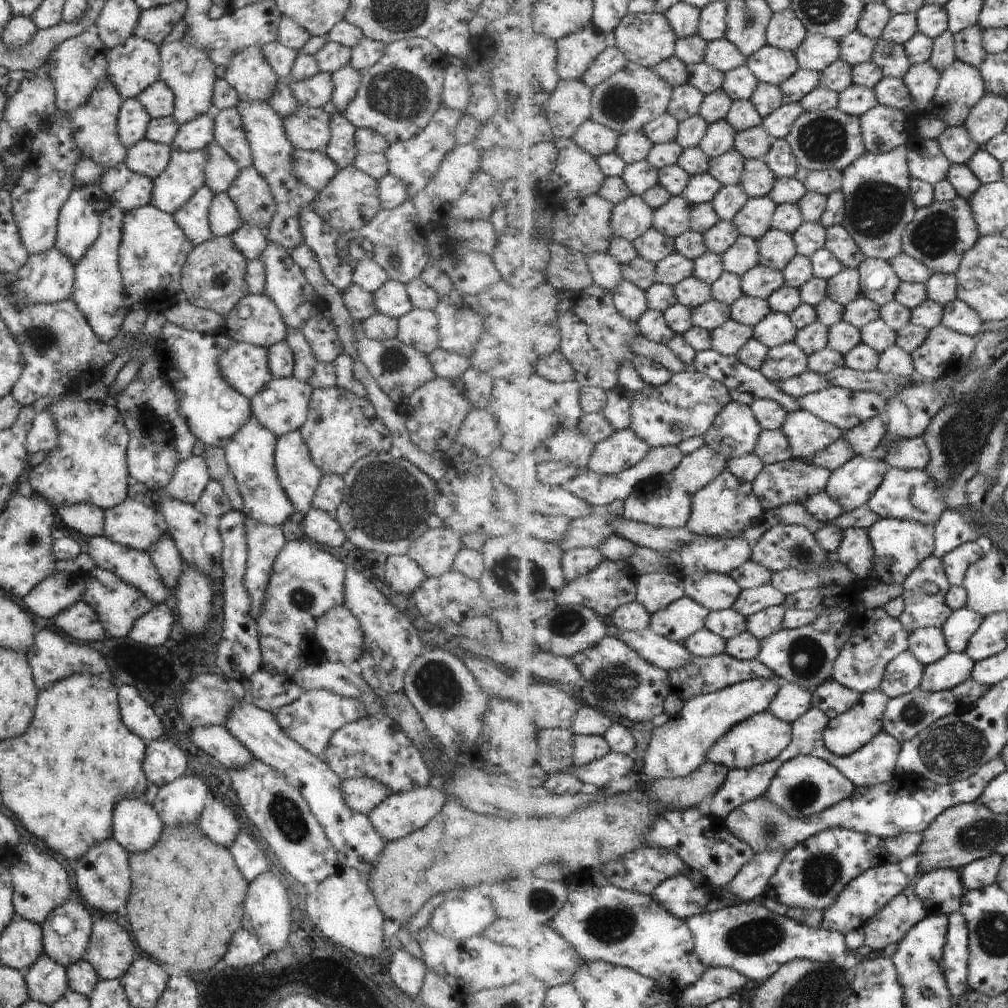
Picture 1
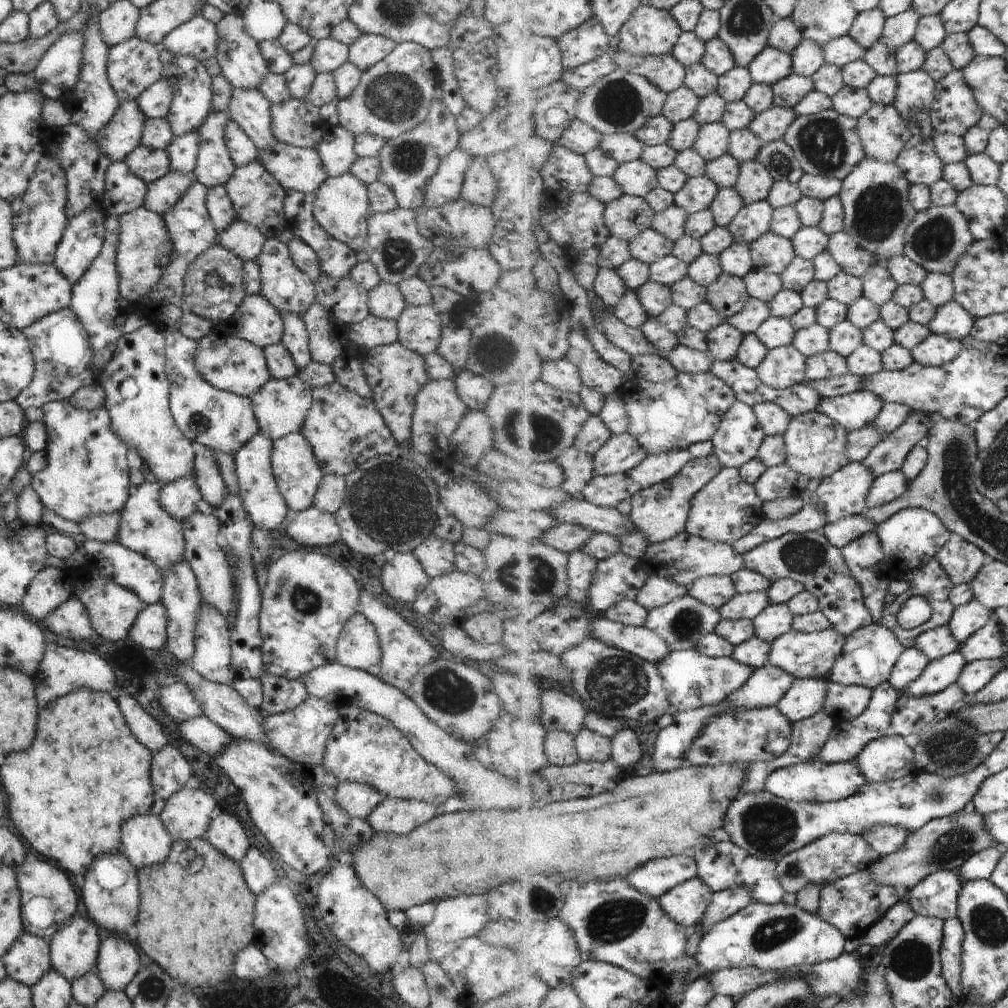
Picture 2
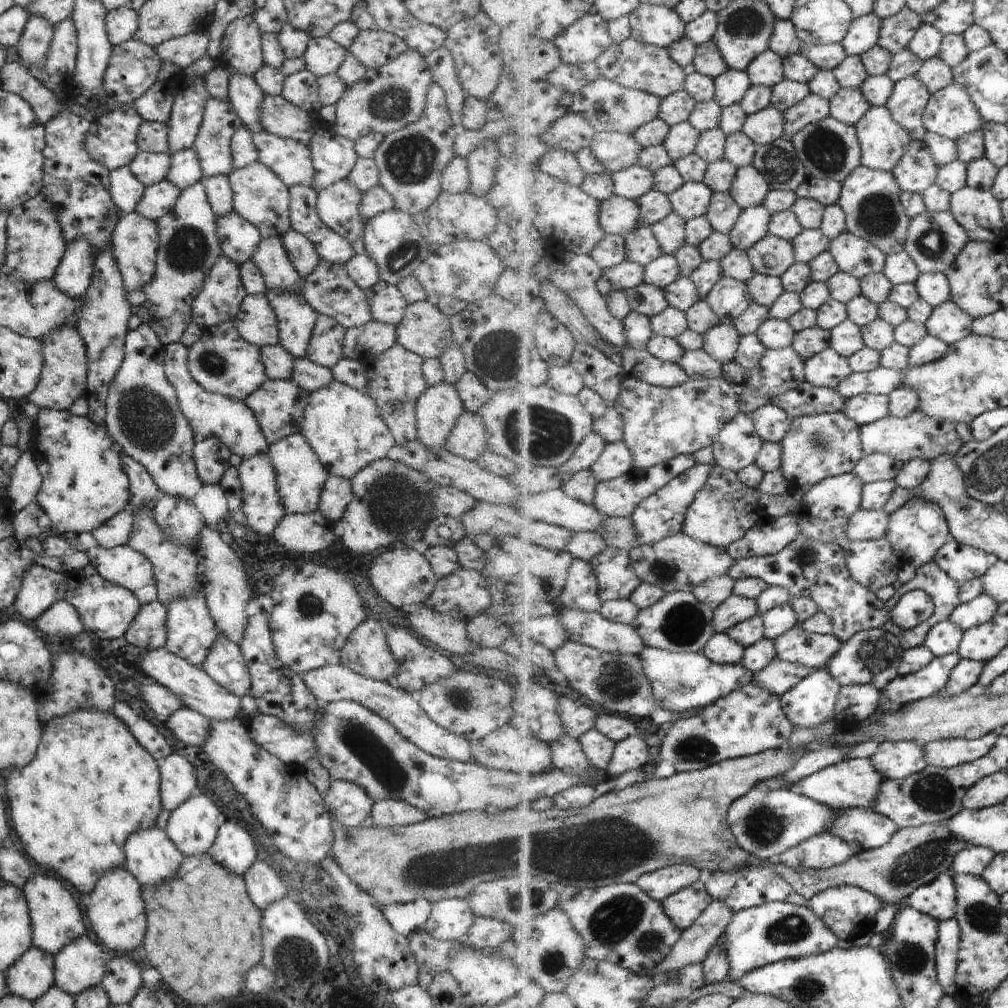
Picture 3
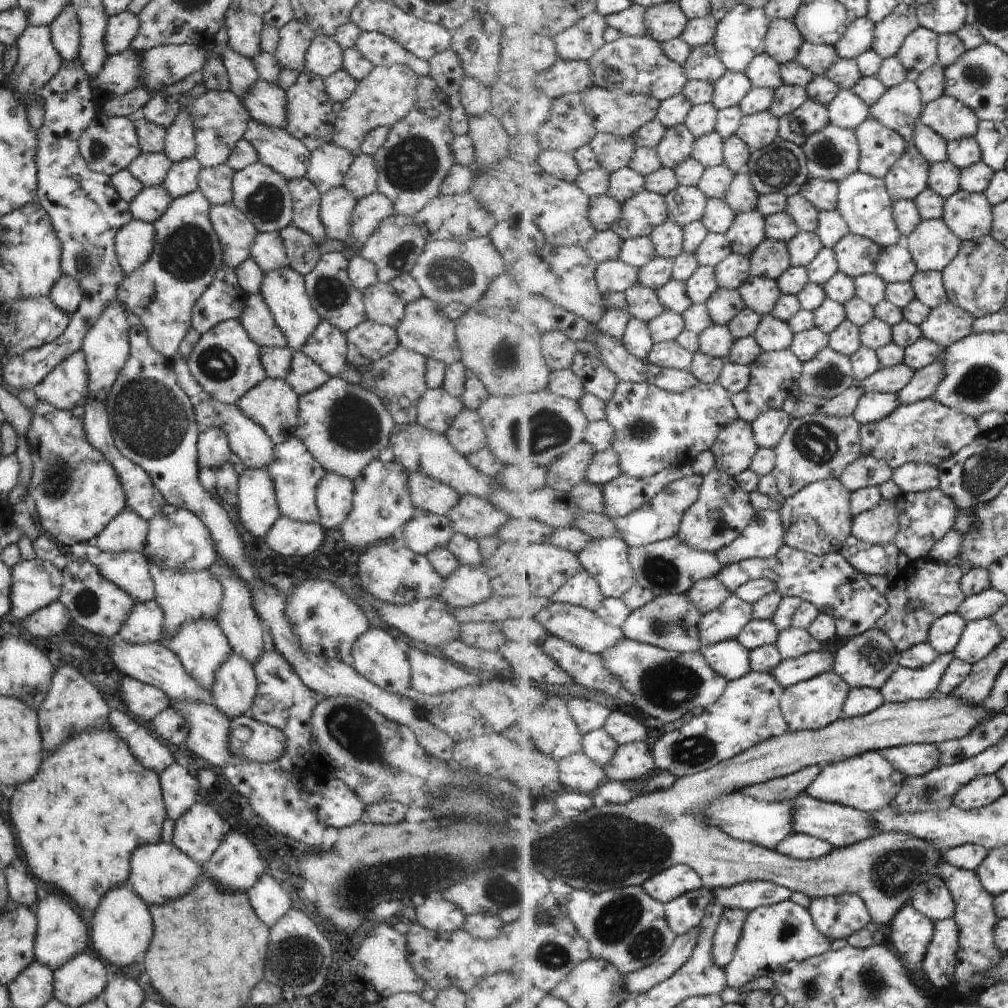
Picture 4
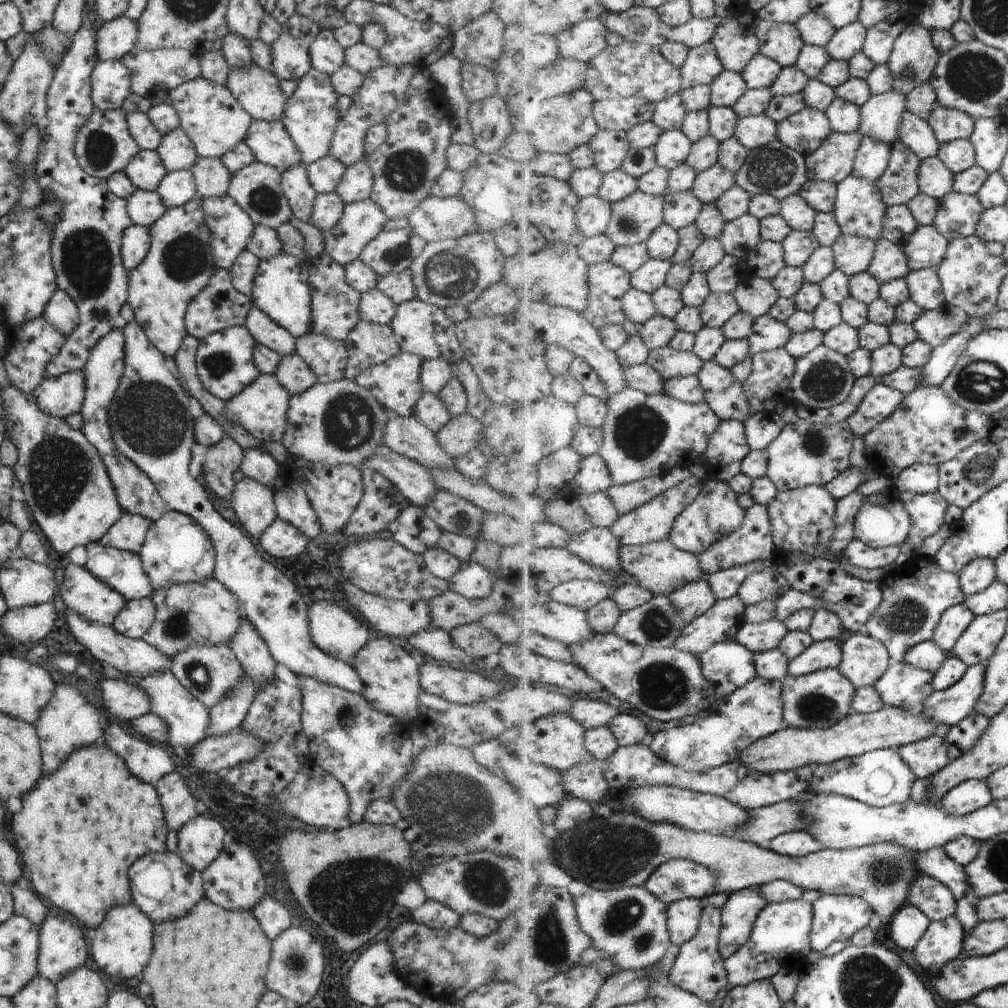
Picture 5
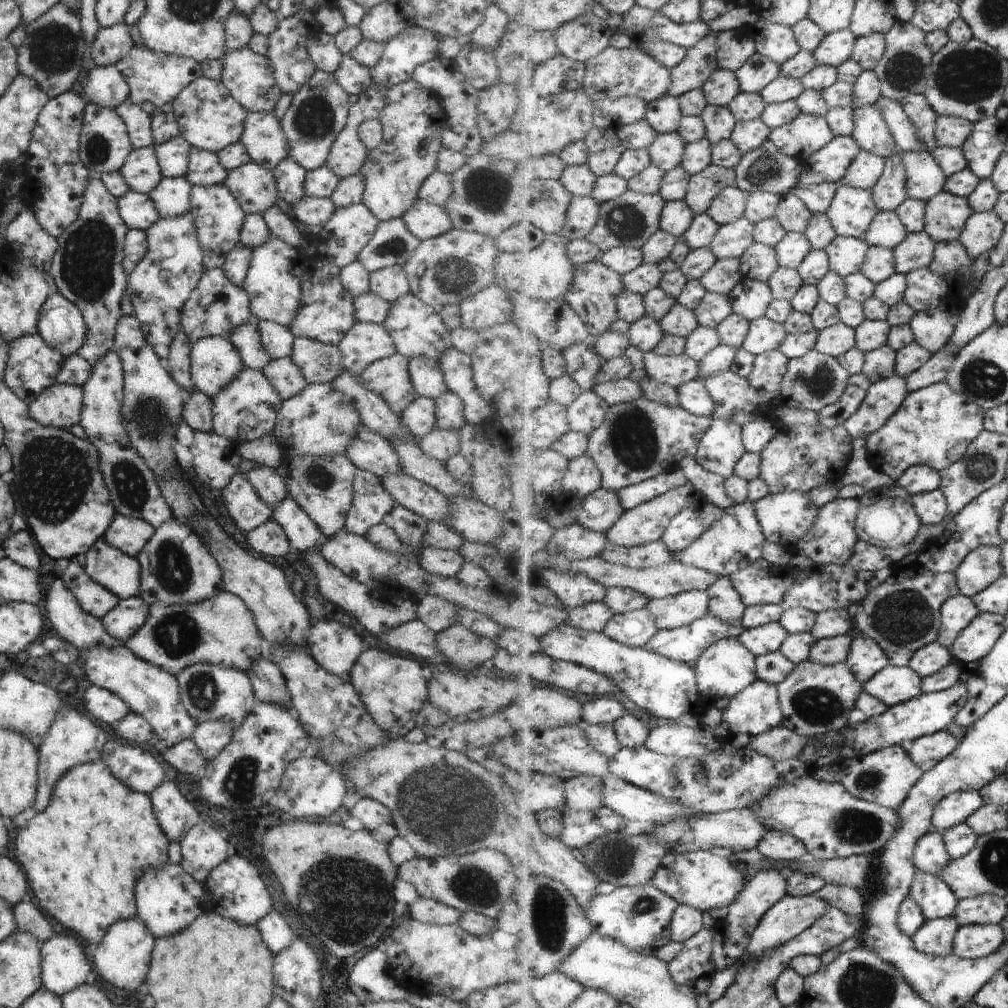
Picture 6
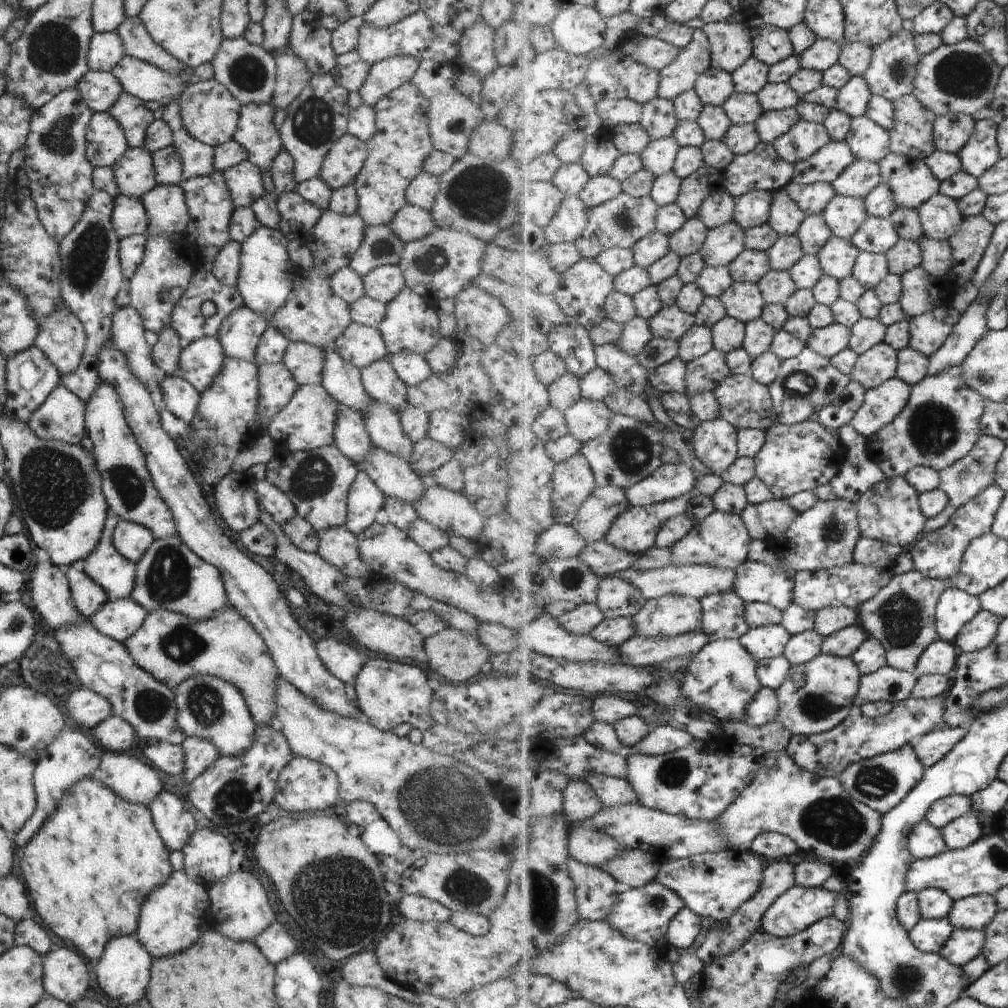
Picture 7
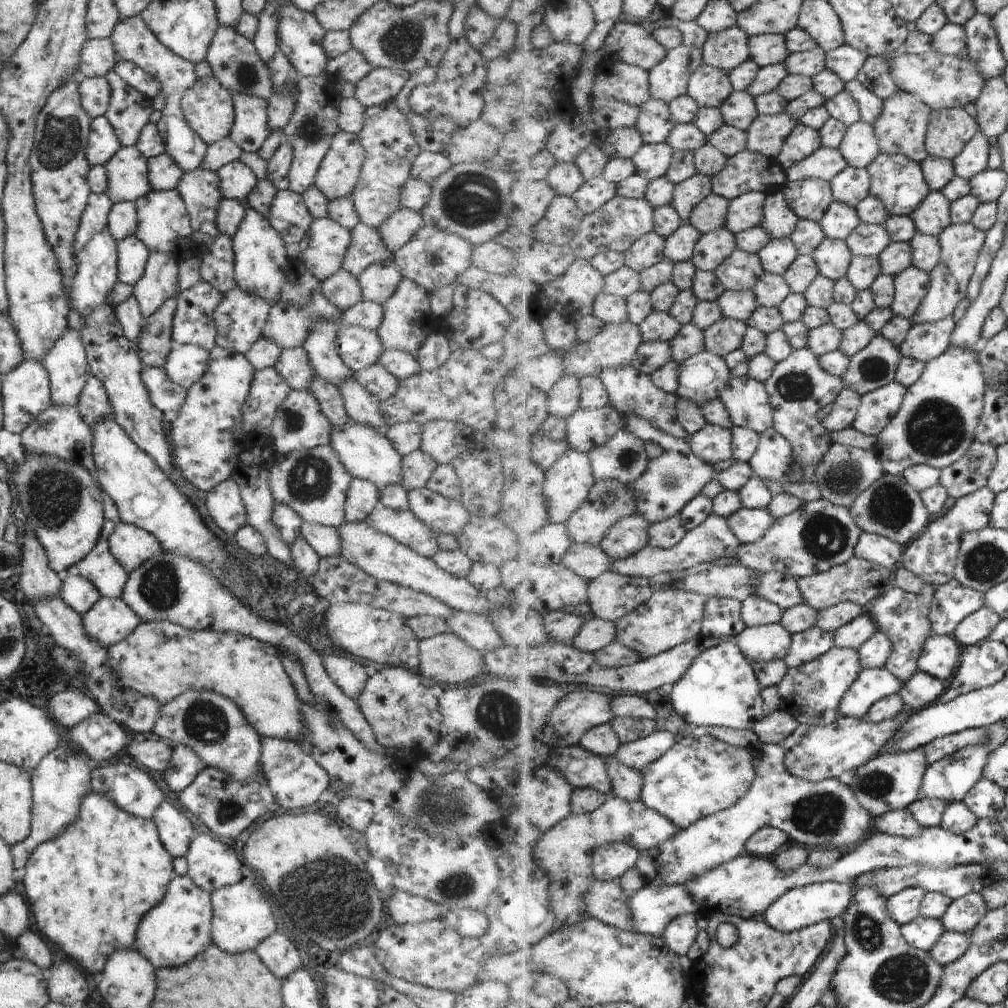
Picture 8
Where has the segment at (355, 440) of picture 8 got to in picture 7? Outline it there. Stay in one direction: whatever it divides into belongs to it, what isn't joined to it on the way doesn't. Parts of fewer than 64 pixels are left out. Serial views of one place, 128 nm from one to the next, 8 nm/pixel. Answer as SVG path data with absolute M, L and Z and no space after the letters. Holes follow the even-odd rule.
M374 445L373 452L361 464L353 462L353 466L357 472L365 472L386 498L397 498L411 505L425 490L422 479L411 472L408 464Z

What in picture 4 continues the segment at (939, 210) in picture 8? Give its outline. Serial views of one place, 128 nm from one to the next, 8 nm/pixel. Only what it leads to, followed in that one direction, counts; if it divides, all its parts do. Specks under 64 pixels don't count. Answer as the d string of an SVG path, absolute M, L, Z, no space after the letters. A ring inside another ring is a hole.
M959 189L946 200L943 219L962 241L973 241L992 234L993 208L985 193Z

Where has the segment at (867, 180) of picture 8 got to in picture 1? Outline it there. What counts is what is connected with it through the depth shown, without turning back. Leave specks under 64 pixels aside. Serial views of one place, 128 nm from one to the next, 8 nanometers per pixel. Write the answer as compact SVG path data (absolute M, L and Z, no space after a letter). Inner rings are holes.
M879 104L860 117L866 151L887 153L907 144L908 114Z

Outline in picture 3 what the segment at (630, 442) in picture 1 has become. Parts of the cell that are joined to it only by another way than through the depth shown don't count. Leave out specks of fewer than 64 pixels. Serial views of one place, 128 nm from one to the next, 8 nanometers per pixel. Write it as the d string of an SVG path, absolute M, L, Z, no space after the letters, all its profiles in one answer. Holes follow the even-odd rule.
M625 440L607 444L601 457L590 470L598 481L611 481L629 473L634 464L634 454Z

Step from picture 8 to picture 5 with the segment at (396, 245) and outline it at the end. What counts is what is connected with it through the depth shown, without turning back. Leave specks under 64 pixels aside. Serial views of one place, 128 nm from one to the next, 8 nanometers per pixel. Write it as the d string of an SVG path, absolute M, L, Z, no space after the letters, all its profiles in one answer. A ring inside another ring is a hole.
M459 196L439 199L426 197L406 218L410 230L419 236L426 244L444 239L457 239L462 235L478 232L478 222Z

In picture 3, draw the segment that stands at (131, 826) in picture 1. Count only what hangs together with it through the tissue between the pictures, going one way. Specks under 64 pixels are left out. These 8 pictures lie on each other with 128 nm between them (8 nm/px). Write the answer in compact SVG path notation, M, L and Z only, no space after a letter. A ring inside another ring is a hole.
M155 825L130 833L123 855L123 869L143 886L171 878L177 873L182 857L164 830Z

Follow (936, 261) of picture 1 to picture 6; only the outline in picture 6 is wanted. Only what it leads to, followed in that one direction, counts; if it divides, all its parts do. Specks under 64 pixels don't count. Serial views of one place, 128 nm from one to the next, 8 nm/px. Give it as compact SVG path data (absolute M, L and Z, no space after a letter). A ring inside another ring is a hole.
M926 231L910 233L894 250L898 273L906 276L913 270L931 267L938 244Z

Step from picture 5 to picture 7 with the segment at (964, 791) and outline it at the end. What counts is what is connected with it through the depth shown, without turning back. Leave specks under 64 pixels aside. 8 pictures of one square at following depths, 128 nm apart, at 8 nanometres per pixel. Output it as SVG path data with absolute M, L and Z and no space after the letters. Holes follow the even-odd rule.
M951 795L934 802L925 820L933 824L935 828L943 829L953 820L957 820L957 818L961 818L965 814L971 814L974 811L971 797Z

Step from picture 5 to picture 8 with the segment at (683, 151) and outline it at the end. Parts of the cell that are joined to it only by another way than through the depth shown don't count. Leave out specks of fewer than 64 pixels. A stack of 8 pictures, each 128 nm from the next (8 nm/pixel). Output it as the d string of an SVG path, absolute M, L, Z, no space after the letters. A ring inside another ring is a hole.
M667 142L645 143L632 158L636 173L650 181L665 177L673 160L674 151Z

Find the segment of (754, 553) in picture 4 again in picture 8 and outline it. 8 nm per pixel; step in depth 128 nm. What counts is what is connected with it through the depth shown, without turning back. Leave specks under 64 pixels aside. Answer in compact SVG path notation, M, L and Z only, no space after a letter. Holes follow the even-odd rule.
M711 513L711 516L703 524L688 531L677 546L664 549L647 545L632 557L614 561L612 570L625 576L650 579L664 572L683 572L683 570L689 570L698 564L713 562L713 560L719 560L719 558L733 558L737 554L739 546L742 546L742 544L733 534L727 519Z

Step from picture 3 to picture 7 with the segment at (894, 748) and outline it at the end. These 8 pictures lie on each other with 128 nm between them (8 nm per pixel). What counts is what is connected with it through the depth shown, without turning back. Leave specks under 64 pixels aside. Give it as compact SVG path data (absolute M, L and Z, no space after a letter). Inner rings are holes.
M938 727L923 736L917 737L915 740L909 742L916 750L924 763L926 769L936 765L937 762L943 760L952 752L956 744L959 744L968 730L961 727Z

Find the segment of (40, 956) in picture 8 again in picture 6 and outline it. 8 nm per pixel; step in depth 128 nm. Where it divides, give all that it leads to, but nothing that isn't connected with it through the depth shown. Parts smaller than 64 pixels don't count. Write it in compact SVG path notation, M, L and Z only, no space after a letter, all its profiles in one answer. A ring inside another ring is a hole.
M27 897L13 905L12 912L16 928L31 934L37 942L41 943L54 934L53 928L49 924L49 920L45 918L43 911L35 908Z

